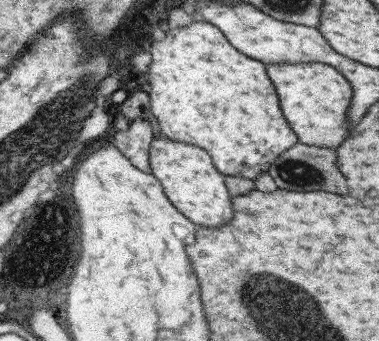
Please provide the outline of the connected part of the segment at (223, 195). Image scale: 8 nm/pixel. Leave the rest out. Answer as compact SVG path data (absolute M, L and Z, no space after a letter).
M153 137L150 145L151 173L161 182L170 202L196 226L224 226L233 215L230 193L224 175L216 170L211 156L199 146L168 137Z

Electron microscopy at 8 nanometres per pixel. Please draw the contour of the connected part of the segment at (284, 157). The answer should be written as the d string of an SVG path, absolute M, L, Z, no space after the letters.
M298 142L272 160L267 172L276 180L276 186L280 190L296 190L296 192L326 190L326 192L334 192L334 194L348 194L346 180L336 168L336 152L330 148L310 146Z

